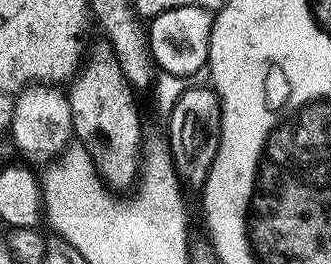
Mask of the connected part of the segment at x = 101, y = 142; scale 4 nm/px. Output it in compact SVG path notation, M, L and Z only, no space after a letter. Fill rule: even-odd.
M111 52L97 55L71 88L69 97L74 137L84 146L80 147L95 166L104 186L119 192L129 189L134 182L136 185L145 158L143 126L135 107L136 91L127 82L115 55Z

